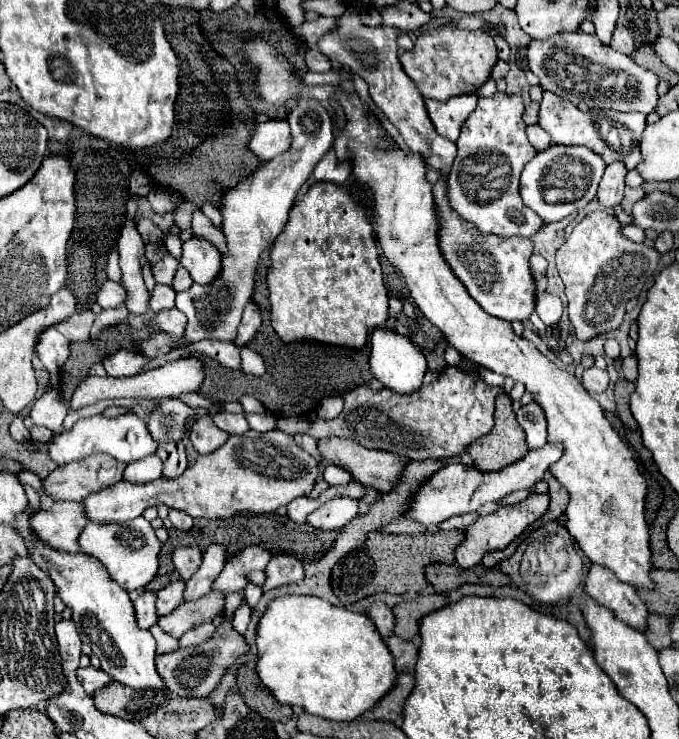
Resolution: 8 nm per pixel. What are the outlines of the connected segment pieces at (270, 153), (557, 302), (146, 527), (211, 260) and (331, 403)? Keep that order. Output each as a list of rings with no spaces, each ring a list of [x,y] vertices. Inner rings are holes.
[[[286,120],[260,122],[250,140],[250,150],[260,160],[272,160],[278,154],[284,154],[286,150],[290,150],[290,146],[292,146],[292,136]]]
[[[544,292],[542,296],[538,296],[538,304],[536,304],[536,312],[540,316],[540,320],[546,326],[556,326],[560,322],[562,316],[562,300],[550,292]]]
[[[140,516],[136,520],[128,520],[124,524],[90,524],[80,534],[80,550],[98,558],[112,580],[120,584],[122,590],[142,590],[158,570],[158,554],[160,540],[154,534],[154,528]]]
[[[196,238],[184,242],[180,264],[190,272],[192,280],[198,284],[210,284],[222,272],[220,252],[216,252],[216,248],[212,248],[212,244],[208,244],[206,240]]]
[[[332,398],[332,400],[324,400],[324,404],[320,404],[318,408],[318,418],[336,418],[344,408],[342,398]]]

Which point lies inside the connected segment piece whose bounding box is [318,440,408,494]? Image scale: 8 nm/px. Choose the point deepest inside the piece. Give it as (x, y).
(380, 470)

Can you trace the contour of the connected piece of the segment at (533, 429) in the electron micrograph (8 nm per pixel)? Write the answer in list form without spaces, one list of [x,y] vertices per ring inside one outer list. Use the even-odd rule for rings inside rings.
[[[530,402],[530,404],[524,404],[518,412],[516,412],[518,420],[520,420],[520,426],[524,428],[526,432],[526,440],[528,440],[528,446],[530,450],[536,450],[540,446],[544,446],[548,440],[548,432],[546,432],[546,416],[544,416],[544,410],[540,408],[538,402]]]

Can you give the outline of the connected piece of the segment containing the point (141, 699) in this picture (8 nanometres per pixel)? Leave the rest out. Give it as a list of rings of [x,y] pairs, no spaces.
[[[112,682],[108,688],[100,688],[94,692],[94,706],[104,712],[118,716],[122,720],[138,722],[140,718],[148,716],[152,708],[152,696],[132,692],[130,688],[124,688],[124,684]]]

